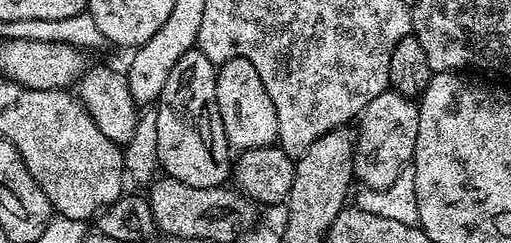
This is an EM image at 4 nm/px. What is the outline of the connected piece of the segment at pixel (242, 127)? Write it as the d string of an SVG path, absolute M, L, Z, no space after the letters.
M229 59L224 65L218 66L215 74L217 83L217 111L221 111L221 123L225 127L227 143L232 150L242 151L256 149L278 142L277 111L273 107L273 99L269 99L269 91L265 91L265 83L261 83L261 75L257 75L257 67L249 63L249 59Z

